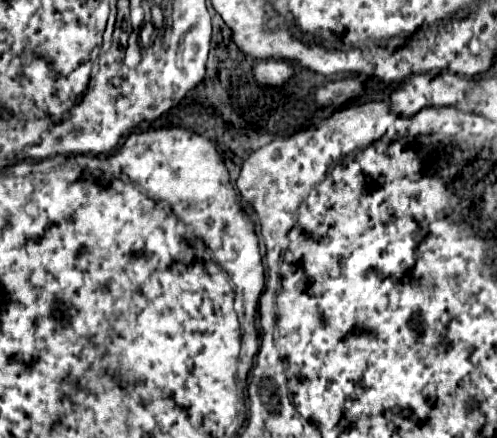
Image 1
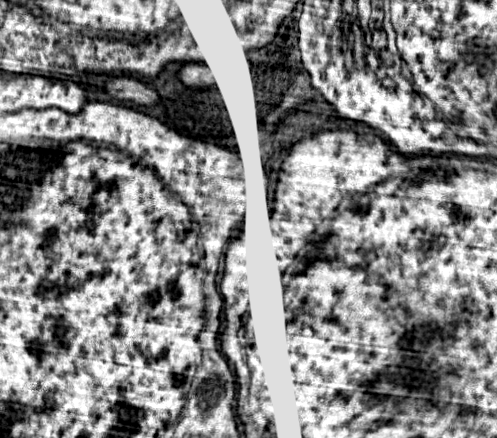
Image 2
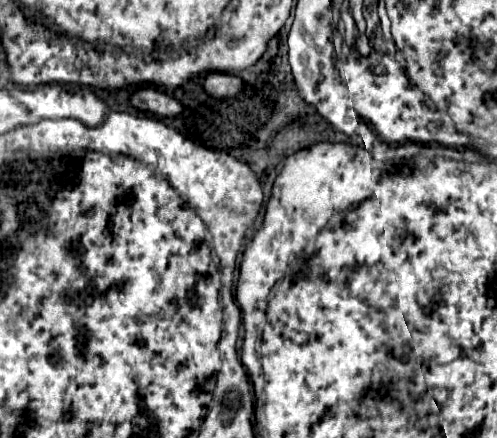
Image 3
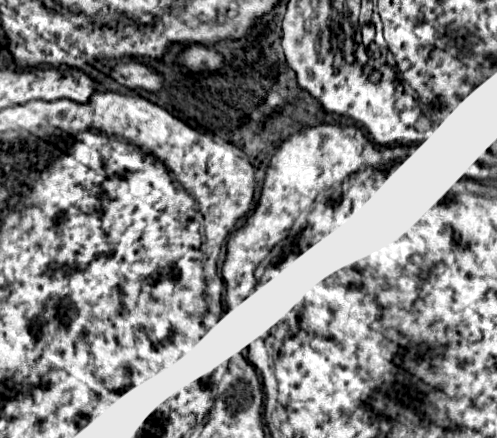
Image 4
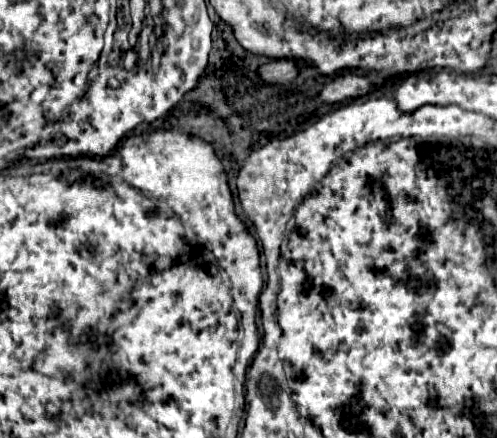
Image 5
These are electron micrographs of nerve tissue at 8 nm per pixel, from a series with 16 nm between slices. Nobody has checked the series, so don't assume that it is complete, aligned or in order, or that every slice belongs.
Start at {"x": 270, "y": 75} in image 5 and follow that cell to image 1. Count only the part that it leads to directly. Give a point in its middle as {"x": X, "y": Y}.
{"x": 273, "y": 73}

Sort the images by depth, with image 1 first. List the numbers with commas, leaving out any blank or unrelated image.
1, 3, 5, 2, 4

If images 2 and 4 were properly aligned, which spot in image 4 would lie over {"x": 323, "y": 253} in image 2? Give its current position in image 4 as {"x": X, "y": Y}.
{"x": 297, "y": 247}

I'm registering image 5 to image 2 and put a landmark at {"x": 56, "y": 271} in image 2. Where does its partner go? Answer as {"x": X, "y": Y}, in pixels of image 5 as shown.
{"x": 417, "y": 266}

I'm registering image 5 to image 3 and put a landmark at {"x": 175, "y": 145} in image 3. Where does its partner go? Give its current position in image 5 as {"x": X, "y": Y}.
{"x": 324, "y": 132}

